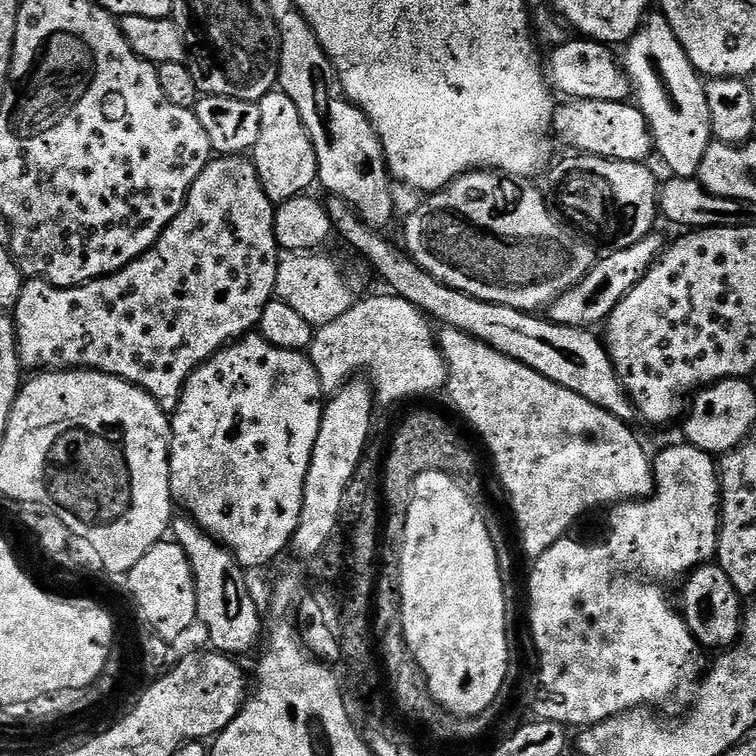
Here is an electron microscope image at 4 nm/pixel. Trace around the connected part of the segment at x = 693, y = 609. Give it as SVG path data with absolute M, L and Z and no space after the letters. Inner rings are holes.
M709 562L691 573L683 581L683 584L684 608L682 604L682 615L684 621L688 623L688 628L692 631L692 637L696 639L696 643L705 649L731 648L740 639L742 598L734 586L734 582L730 582L730 578L726 578L726 570L722 570L719 563Z

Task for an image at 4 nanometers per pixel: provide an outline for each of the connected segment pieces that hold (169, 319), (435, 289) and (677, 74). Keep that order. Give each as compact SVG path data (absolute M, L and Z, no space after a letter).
M241 154L238 156L216 156L208 161L207 166L202 170L202 174L198 174L198 178L194 178L194 186L190 186L190 190L186 194L186 202L182 206L182 210L178 214L178 218L174 218L174 222L170 222L170 226L166 226L166 230L162 230L162 234L158 238L158 242L154 242L154 246L150 250L143 252L138 259L130 262L122 270L118 270L109 276L103 276L101 280L91 280L88 284L79 284L77 288L56 288L50 282L45 280L33 280L31 278L25 279L22 290L18 294L18 302L14 309L14 319L16 322L16 337L18 338L18 350L20 351L20 367L21 369L28 370L33 368L33 373L39 374L45 370L91 370L93 372L105 372L111 376L122 378L126 382L130 382L134 386L138 386L142 390L146 390L146 394L150 394L150 398L154 398L154 402L158 402L158 406L166 413L173 413L176 411L178 402L182 398L182 390L186 386L186 382L190 378L190 374L200 364L205 364L210 357L219 352L220 349L232 343L234 340L239 340L241 336L249 335L259 325L262 318L262 310L268 303L276 296L276 275L278 274L278 266L280 260L278 259L278 245L276 243L276 208L272 200L266 198L266 190L262 190L262 182L258 178L258 170L252 165L251 159L247 155Z
M332 198L329 201L326 207L335 235L341 236L358 255L365 256L369 266L392 287L389 289L395 295L406 298L406 302L427 314L437 325L453 328L481 340L486 346L506 354L506 358L514 358L514 362L522 362L522 366L542 374L542 378L550 378L550 382L566 390L574 390L574 394L586 398L586 402L594 402L594 406L614 414L622 421L632 422L632 419L637 419L636 407L626 394L601 337L595 331L555 324L553 320L531 312L520 312L517 308L486 302L462 290L454 290L417 266L415 260L399 247L396 249L384 237L383 231L361 220L355 208L351 208L344 200Z
M663 14L649 15L623 52L624 73L632 84L634 103L642 110L652 132L655 151L668 163L672 176L693 179L700 171L708 145L713 143L705 81L690 62L686 50L682 50Z

